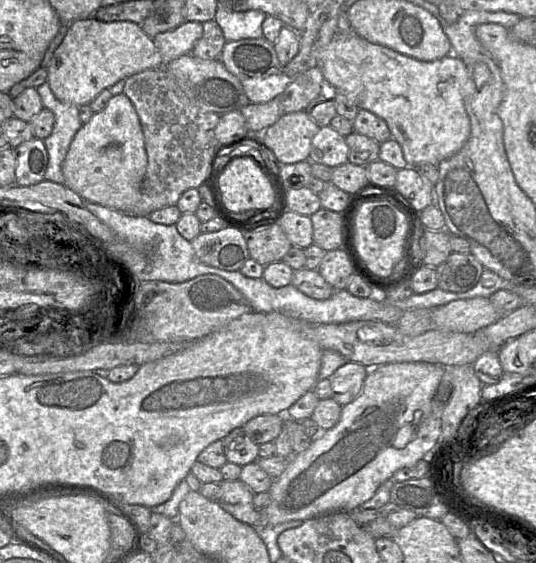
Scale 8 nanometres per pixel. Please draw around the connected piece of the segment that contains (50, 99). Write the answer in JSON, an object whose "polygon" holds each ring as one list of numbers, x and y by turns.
{"polygon":[[48,82,36,90,41,97,43,107,55,116,52,133,44,140,49,158,45,180,64,184,62,164,75,135,82,127,80,107,58,100]]}

